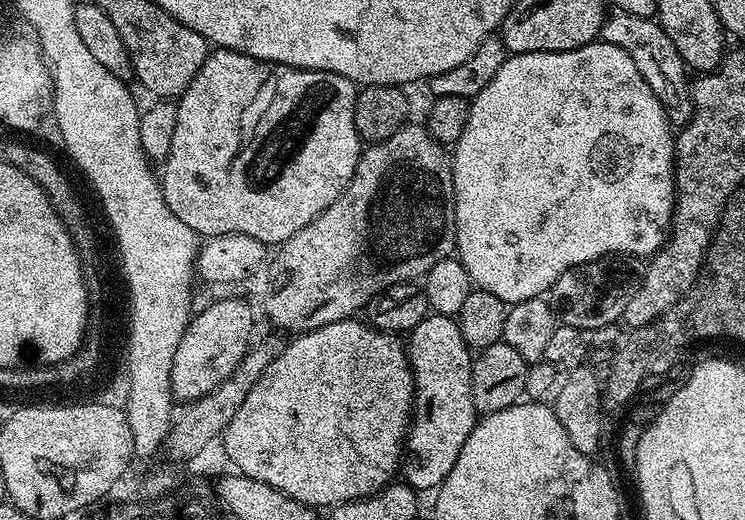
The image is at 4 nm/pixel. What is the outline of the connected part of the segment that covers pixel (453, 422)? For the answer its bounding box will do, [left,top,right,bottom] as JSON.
[403,314,478,490]

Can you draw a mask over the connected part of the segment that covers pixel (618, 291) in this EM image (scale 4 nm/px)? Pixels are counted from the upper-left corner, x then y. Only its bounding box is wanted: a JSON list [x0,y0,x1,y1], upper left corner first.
[546,254,642,334]

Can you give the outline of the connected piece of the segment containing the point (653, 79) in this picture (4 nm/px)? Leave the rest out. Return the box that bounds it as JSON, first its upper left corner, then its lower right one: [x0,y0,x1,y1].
[599,11,692,126]

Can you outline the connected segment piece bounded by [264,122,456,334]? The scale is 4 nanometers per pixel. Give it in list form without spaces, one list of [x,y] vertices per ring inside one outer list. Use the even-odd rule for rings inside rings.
[[[405,123],[403,128],[399,128],[397,132],[389,140],[384,140],[381,144],[368,144],[360,153],[360,161],[356,167],[354,178],[350,178],[350,182],[346,186],[346,190],[342,190],[340,197],[333,202],[326,210],[322,210],[322,214],[318,214],[318,218],[314,218],[314,222],[310,222],[306,226],[302,226],[302,230],[298,230],[298,234],[294,234],[285,242],[275,249],[276,257],[267,265],[268,268],[268,284],[272,287],[272,293],[268,296],[268,301],[264,304],[264,312],[268,315],[268,320],[273,324],[273,329],[279,330],[281,333],[303,334],[305,332],[313,332],[322,326],[330,326],[339,320],[347,320],[355,317],[356,312],[363,309],[370,302],[370,298],[374,298],[380,292],[384,292],[390,286],[395,284],[406,284],[416,282],[423,278],[430,266],[434,266],[434,262],[439,260],[447,260],[455,253],[456,250],[456,199],[454,198],[454,186],[452,185],[452,157],[449,149],[445,145],[437,142],[427,130],[423,123],[412,124]]]

